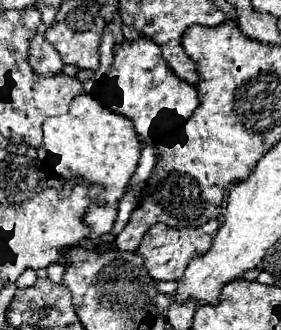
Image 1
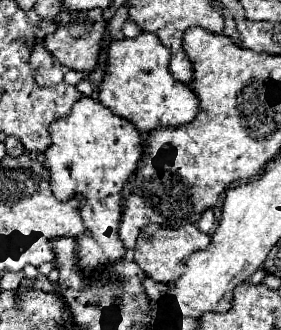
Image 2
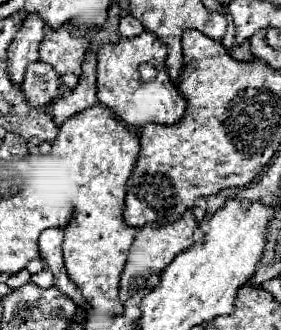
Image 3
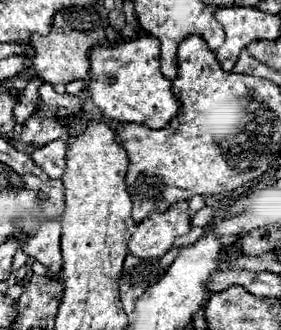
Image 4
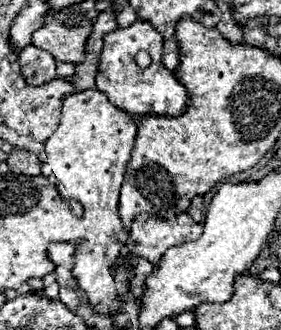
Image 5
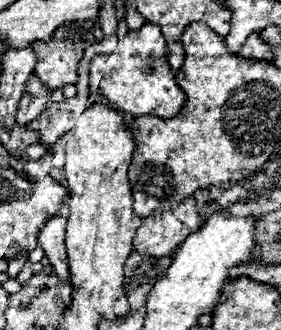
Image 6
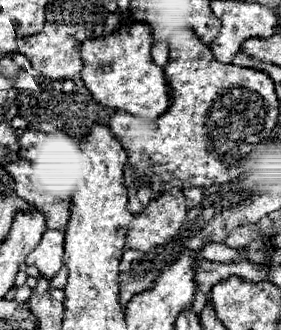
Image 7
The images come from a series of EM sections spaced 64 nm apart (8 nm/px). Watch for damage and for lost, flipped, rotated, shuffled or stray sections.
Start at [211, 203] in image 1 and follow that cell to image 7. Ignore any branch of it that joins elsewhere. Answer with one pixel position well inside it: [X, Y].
[221, 116]

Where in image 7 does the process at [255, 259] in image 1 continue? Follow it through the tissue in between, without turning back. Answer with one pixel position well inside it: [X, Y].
[150, 318]

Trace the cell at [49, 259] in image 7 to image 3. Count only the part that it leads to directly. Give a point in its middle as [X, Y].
[50, 243]

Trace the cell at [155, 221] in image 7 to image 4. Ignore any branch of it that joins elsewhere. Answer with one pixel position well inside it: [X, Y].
[152, 237]

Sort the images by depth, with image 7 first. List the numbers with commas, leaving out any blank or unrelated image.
7, 4, 6, 3, 5, 2, 1

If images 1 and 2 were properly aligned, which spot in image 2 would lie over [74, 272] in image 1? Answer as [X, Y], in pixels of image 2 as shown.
[74, 269]

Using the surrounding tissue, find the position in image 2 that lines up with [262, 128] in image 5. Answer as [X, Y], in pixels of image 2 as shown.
[265, 134]

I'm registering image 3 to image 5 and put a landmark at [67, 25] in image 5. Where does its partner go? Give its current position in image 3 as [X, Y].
[72, 36]

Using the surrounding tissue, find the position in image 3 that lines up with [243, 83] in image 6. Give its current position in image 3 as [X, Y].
[239, 91]

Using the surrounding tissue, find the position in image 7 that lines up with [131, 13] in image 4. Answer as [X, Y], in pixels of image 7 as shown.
[124, 2]

